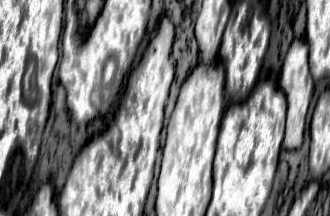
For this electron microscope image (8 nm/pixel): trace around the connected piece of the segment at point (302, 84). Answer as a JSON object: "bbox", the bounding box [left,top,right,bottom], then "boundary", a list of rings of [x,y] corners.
{"bbox":[278,39,314,151],"boundary":[[[296,39],[290,45],[278,83],[288,101],[284,149],[296,151],[304,143],[306,115],[314,93],[314,79],[308,69],[308,45],[304,39]]]}

